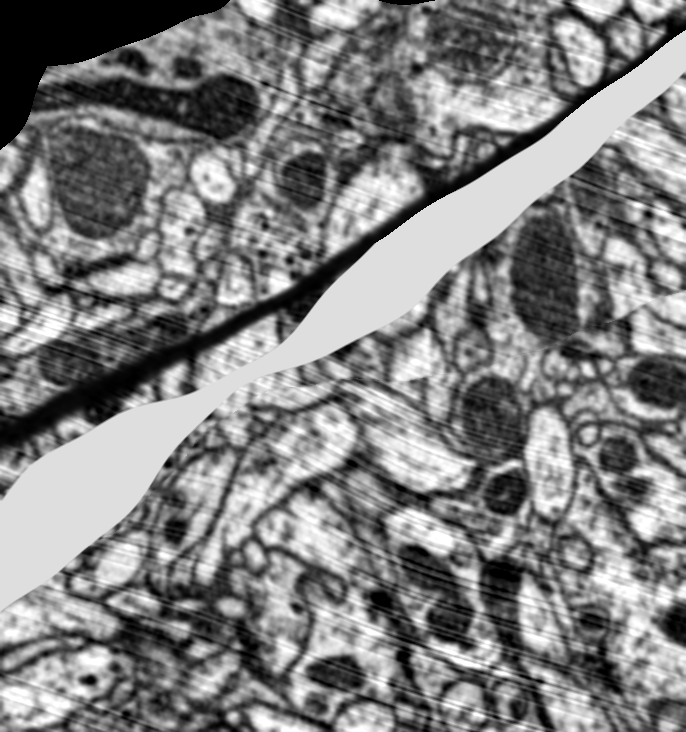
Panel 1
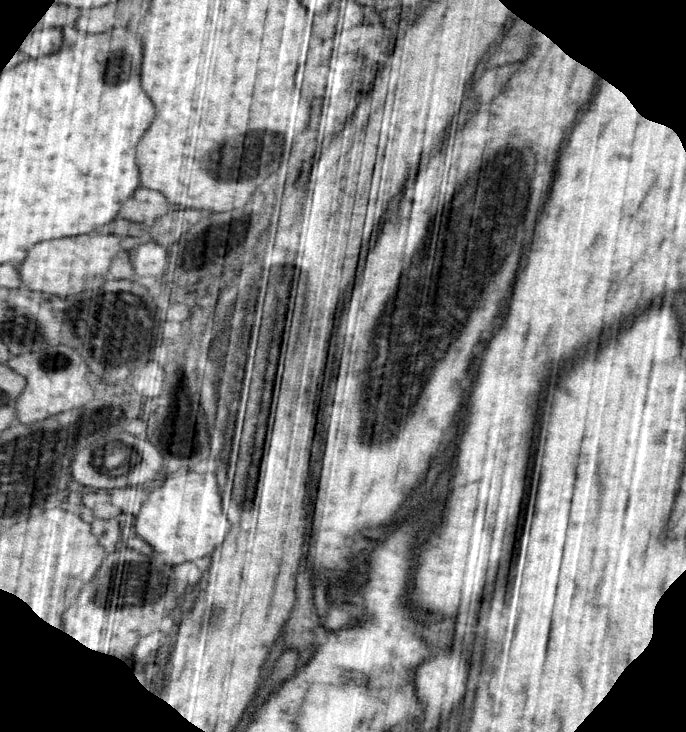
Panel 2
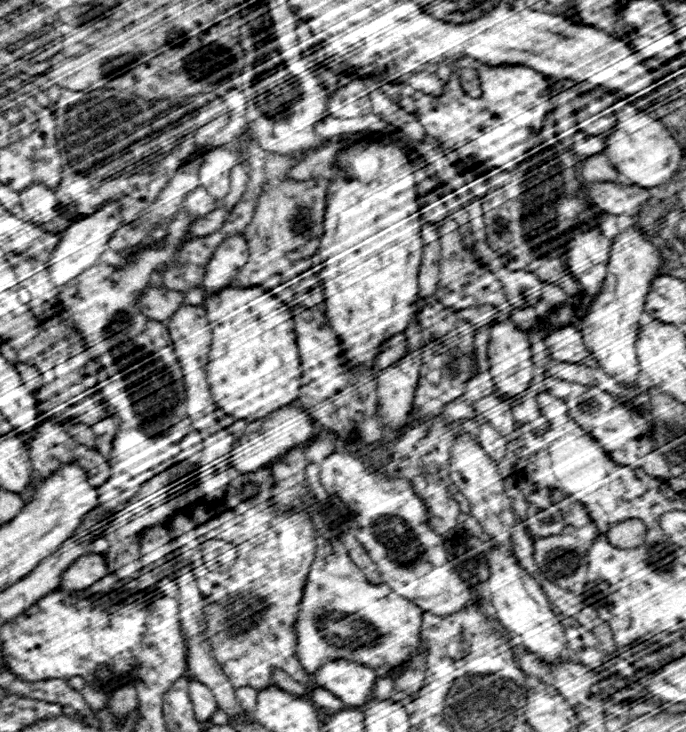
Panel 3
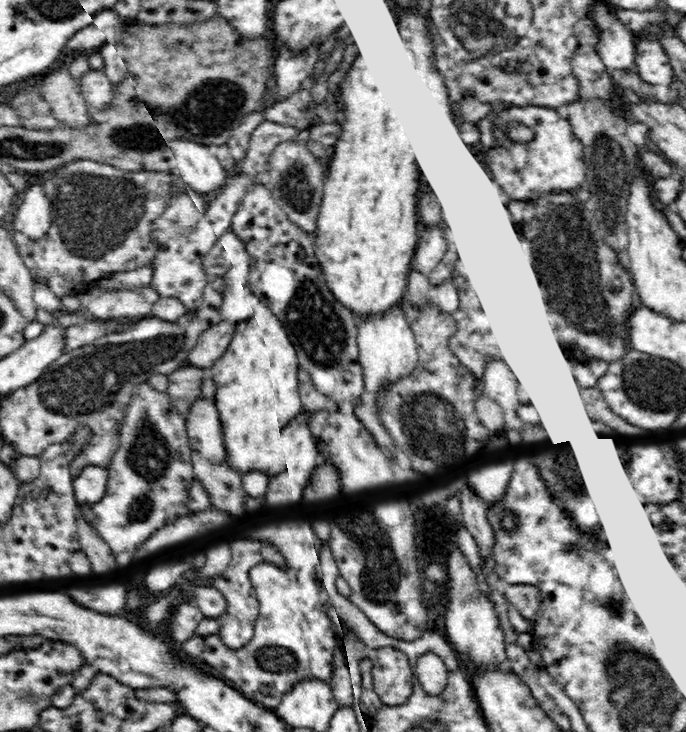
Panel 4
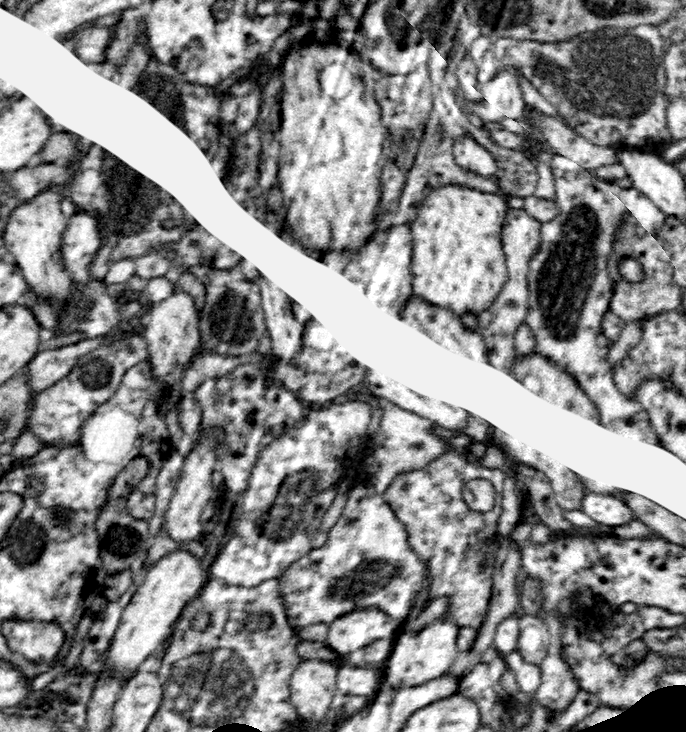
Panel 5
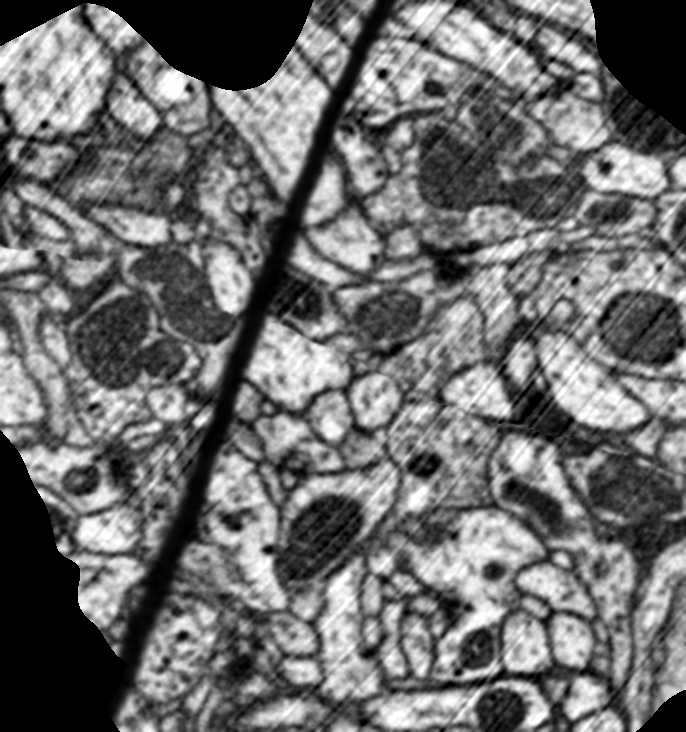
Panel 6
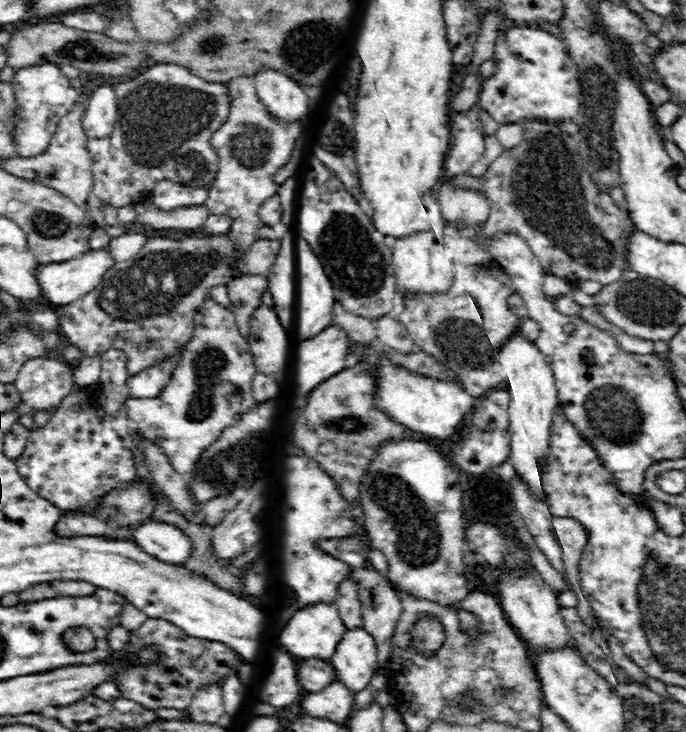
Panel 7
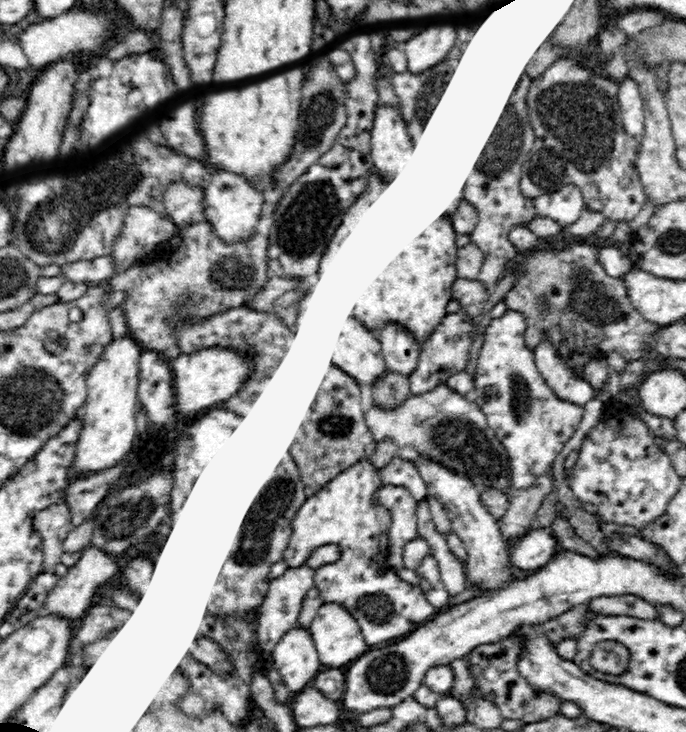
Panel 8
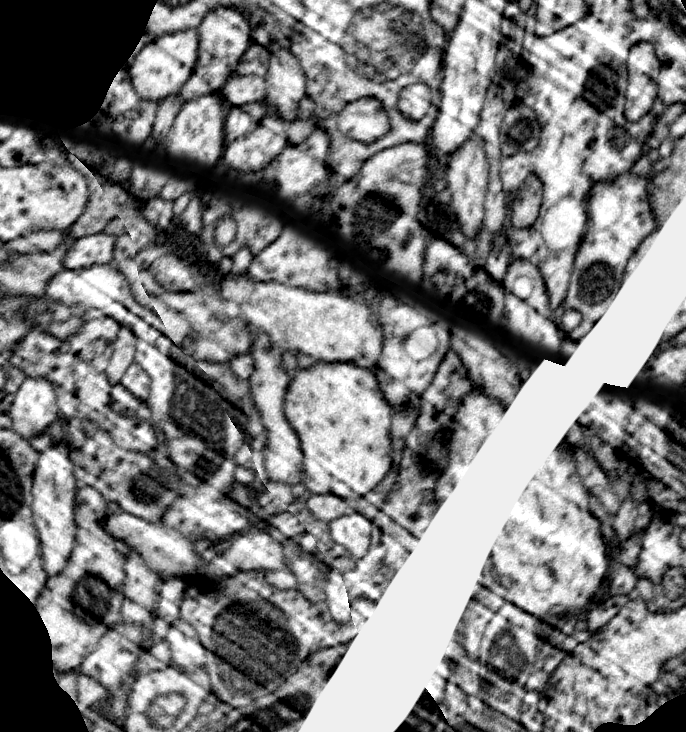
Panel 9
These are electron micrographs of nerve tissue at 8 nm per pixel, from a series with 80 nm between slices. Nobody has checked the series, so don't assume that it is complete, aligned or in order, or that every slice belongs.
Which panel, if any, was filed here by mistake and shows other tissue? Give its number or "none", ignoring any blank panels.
2

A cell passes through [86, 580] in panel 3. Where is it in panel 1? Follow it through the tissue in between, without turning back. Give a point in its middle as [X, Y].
[136, 602]

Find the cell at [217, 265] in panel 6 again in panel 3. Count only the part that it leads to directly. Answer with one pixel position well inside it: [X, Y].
[232, 254]

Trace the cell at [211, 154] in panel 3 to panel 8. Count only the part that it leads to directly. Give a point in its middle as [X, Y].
[431, 46]

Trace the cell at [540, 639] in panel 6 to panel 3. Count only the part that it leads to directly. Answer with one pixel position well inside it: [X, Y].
[353, 683]

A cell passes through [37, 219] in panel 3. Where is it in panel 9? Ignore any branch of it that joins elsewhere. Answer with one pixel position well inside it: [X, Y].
[186, 649]

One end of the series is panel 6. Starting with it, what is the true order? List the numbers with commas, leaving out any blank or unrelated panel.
6, 8, 7, 4, 1, 9, 5, 3

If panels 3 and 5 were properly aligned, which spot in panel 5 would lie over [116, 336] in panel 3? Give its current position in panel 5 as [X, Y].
[595, 236]

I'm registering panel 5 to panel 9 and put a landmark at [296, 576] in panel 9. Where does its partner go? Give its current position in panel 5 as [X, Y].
[551, 119]

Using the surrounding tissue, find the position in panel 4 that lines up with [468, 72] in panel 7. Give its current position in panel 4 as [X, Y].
[483, 152]

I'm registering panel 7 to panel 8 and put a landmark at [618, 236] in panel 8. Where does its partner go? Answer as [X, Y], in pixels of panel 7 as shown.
[113, 226]

